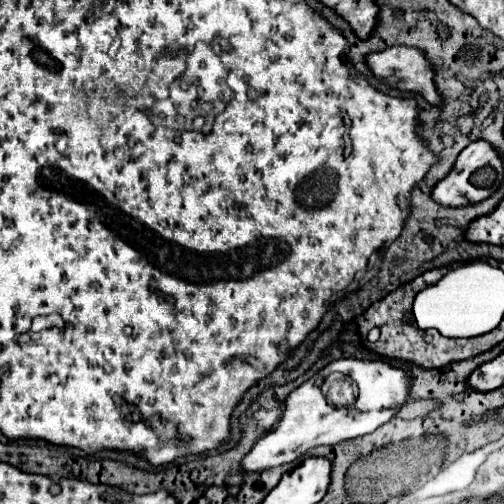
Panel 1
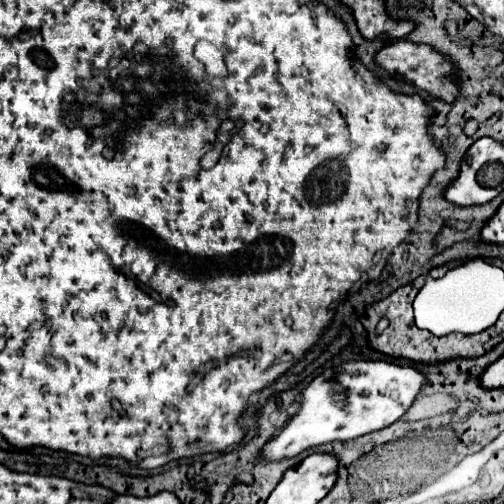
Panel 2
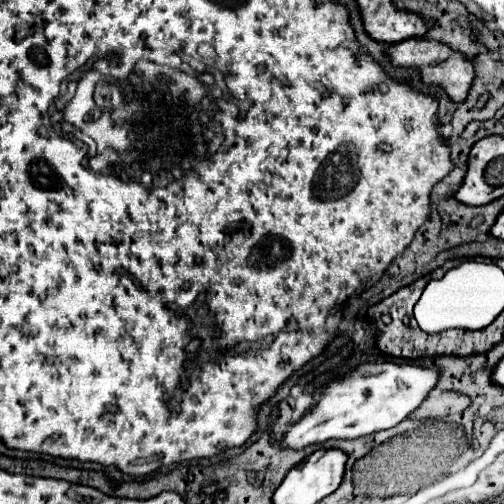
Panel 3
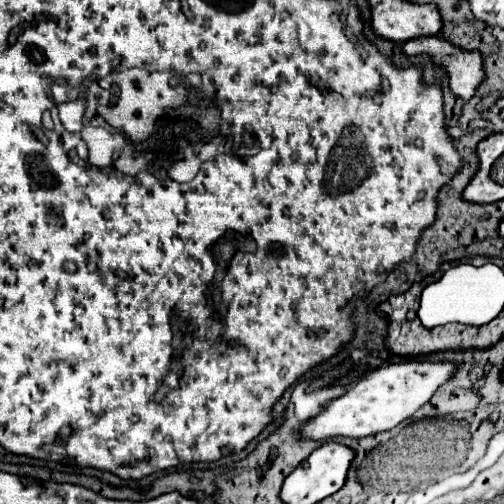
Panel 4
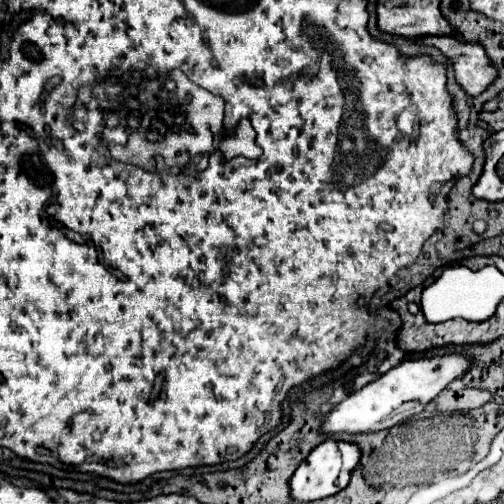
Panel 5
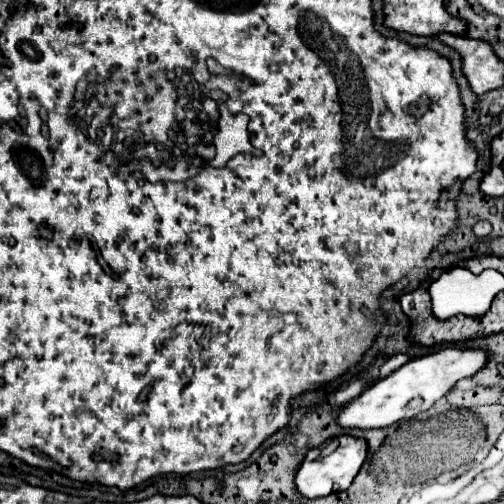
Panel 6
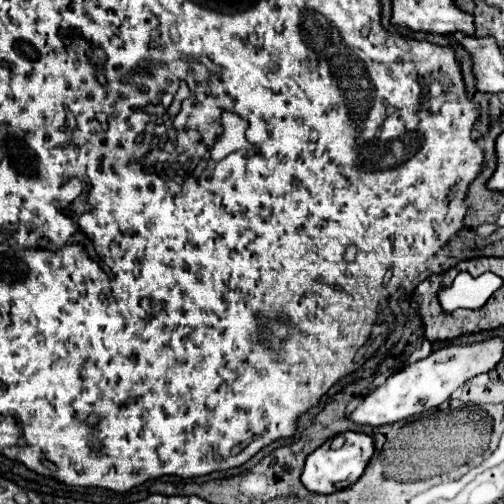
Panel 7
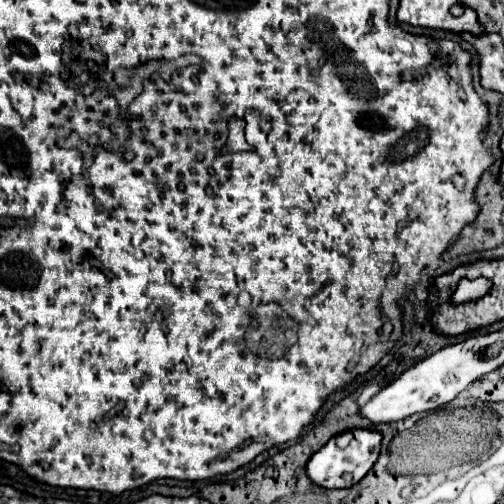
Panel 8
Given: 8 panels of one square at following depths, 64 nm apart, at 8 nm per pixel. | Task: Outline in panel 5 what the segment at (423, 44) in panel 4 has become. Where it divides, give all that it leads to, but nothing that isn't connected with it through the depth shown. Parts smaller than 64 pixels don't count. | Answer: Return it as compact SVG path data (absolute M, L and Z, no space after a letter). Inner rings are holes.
M424 36L416 42L440 50L452 62L456 82L470 98L484 92L492 78L496 78L496 70L480 44L462 44L454 36Z

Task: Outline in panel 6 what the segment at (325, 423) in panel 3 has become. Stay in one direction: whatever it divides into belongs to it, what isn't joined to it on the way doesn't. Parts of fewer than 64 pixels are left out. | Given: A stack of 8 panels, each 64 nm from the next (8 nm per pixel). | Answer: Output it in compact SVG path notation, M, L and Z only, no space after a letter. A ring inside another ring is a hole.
M446 348L442 352L432 352L420 358L414 358L400 366L390 376L378 380L366 388L360 396L350 400L344 408L338 410L334 422L340 428L386 428L400 420L410 420L420 412L426 412L438 398L442 398L458 380L472 376L486 364L486 352L482 350L458 350Z

